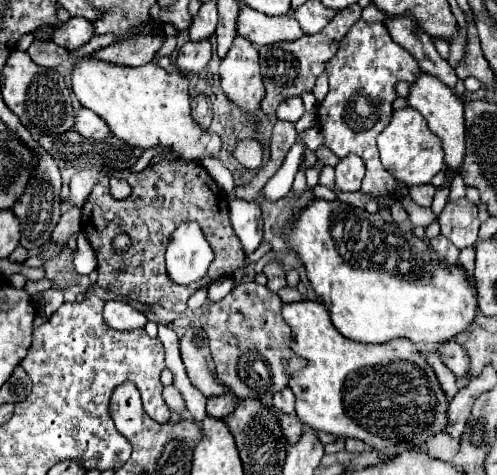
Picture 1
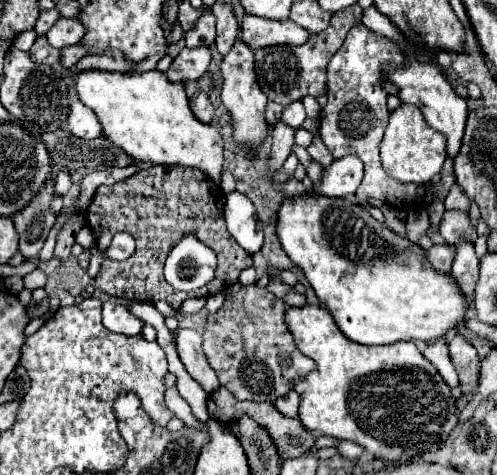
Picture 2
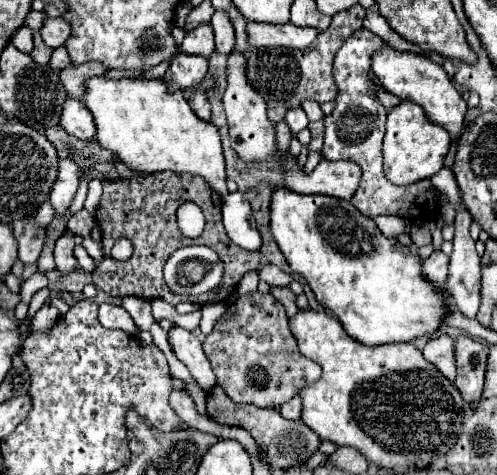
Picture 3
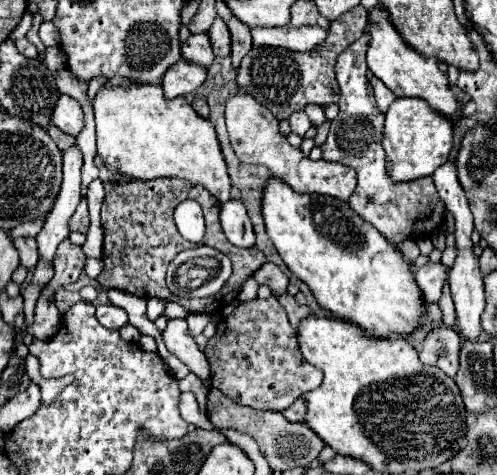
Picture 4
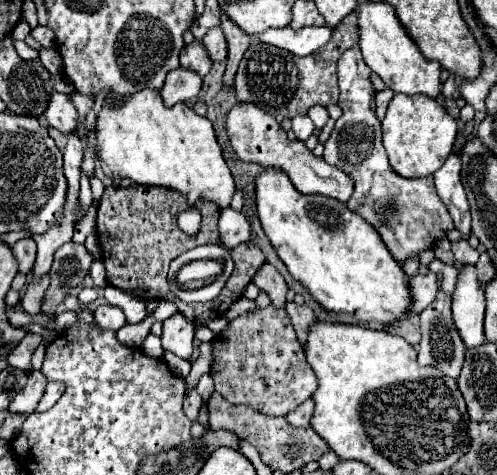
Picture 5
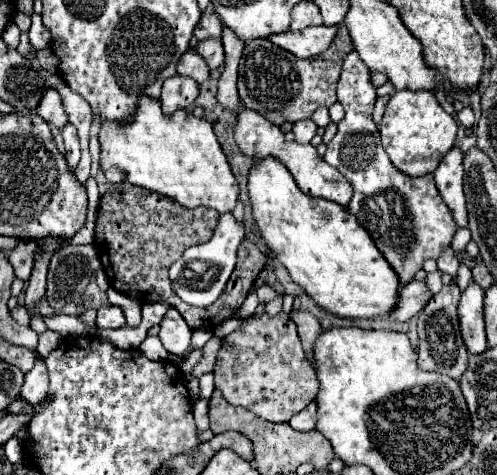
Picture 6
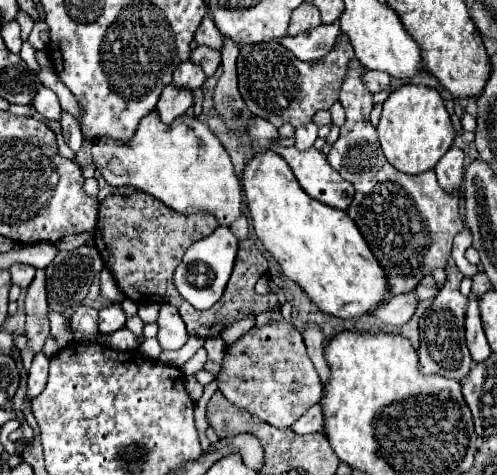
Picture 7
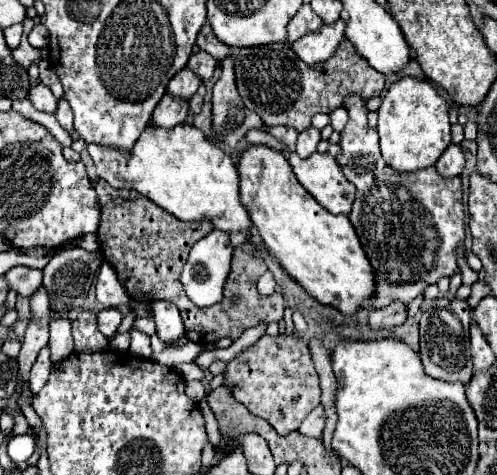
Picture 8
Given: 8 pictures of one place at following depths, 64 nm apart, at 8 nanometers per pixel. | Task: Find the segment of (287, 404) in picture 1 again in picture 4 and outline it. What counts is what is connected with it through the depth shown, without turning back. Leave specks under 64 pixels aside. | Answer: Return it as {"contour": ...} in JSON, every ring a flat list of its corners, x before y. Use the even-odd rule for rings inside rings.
{"contour":[[296,400,286,412,284,416,290,420,290,422,304,422,304,416,306,416,306,406,304,406,304,400]]}

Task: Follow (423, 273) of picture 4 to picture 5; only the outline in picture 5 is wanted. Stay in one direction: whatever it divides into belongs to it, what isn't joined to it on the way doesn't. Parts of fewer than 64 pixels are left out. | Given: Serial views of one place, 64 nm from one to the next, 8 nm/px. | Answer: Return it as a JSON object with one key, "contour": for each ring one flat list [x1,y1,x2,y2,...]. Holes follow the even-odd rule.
{"contour":[[428,272,428,274,418,274,408,280,410,294,412,294,412,304,406,316,420,314,438,294,438,276]]}

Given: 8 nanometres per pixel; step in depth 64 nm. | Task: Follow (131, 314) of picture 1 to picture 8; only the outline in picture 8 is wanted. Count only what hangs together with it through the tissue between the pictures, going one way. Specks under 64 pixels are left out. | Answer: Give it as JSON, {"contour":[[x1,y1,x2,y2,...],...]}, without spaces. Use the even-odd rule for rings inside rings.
{"contour":[[106,308,98,314,98,330,106,336,106,338,112,338,114,332,118,330,122,322,122,314,116,310,116,308]]}

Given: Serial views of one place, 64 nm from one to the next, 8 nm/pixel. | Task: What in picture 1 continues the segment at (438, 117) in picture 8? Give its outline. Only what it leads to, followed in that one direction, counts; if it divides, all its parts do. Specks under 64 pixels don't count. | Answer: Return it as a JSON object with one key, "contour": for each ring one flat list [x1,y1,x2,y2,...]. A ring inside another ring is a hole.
{"contour":[[402,108,392,114,390,124,378,136,378,150,382,166,400,182,408,186,428,184,444,168,444,150,440,138,430,132,424,116,416,108]]}

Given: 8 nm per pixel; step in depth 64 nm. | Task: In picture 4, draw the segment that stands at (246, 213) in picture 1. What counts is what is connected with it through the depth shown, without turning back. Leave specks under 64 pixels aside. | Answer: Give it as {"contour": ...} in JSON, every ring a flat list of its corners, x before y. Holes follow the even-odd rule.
{"contour":[[228,200,220,210,220,224,226,228,226,238,236,246,254,246,252,222,240,200]]}

